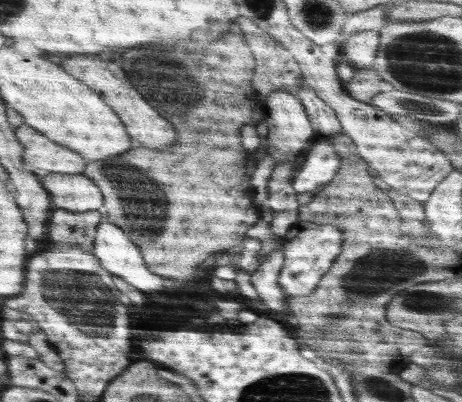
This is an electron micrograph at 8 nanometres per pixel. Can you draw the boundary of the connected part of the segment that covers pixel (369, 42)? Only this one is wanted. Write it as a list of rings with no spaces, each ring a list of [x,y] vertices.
[[[365,30],[353,33],[353,37],[343,43],[347,57],[351,55],[353,67],[367,69],[374,64],[380,44],[380,35],[375,30]]]

